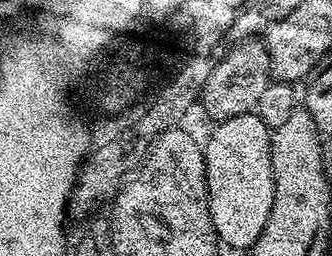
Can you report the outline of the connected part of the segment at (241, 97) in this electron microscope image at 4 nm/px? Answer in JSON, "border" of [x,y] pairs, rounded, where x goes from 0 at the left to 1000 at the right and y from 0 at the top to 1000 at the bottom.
{"border":[[[759,148],[687,195],[678,227],[654,242],[654,258],[611,324],[605,422],[639,453],[639,473],[687,469],[714,445],[765,438],[774,395],[786,383],[798,336],[819,324],[816,230],[804,207],[801,168],[789,152]]]}

